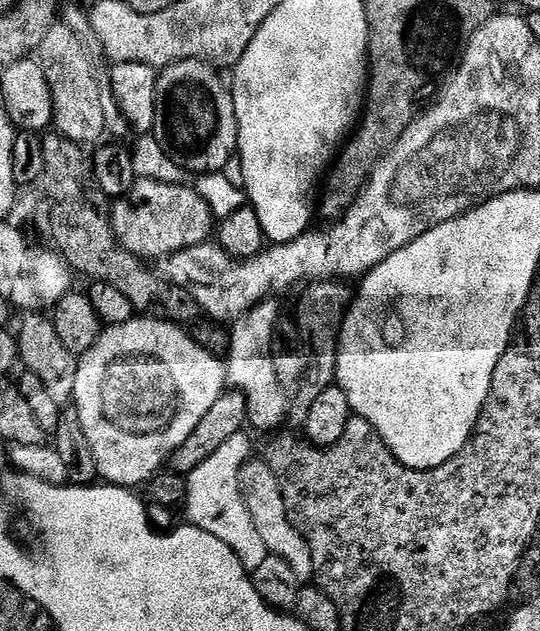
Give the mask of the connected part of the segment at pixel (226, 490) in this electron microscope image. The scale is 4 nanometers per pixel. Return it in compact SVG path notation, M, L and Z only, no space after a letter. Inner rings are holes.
M241 433L230 437L230 441L226 441L226 445L218 449L218 453L214 453L214 457L198 465L198 469L194 469L186 476L188 487L186 508L188 507L187 522L206 533L214 533L218 541L226 541L226 545L234 549L234 553L250 573L258 569L262 561L266 561L268 550L262 537L258 537L258 529L250 517L244 494L240 492L240 470L254 455L252 443L246 436L247 434Z

